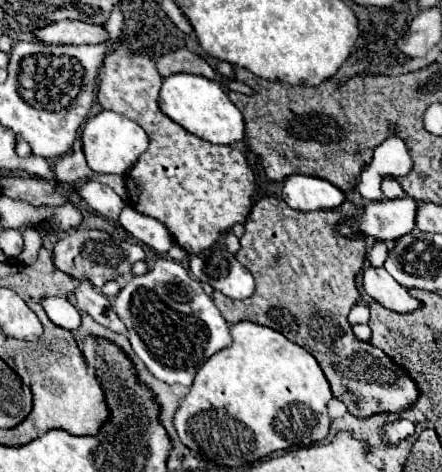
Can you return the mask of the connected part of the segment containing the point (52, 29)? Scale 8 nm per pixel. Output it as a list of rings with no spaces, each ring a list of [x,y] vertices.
[[[59,20],[45,28],[33,28],[33,34],[45,44],[97,44],[107,38],[105,28],[79,20]]]

